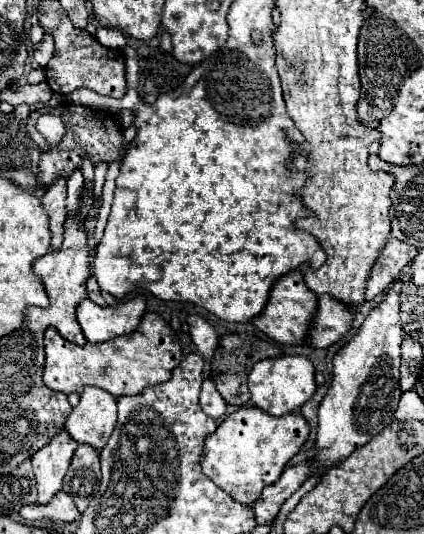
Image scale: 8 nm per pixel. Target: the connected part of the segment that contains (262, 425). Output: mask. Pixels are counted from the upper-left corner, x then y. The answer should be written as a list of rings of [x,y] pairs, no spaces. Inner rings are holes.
[[[244,406],[244,408],[238,408],[236,412],[232,412],[218,428],[214,434],[210,434],[206,438],[206,444],[204,444],[204,454],[202,454],[202,472],[212,478],[222,490],[226,490],[236,502],[242,502],[246,506],[254,504],[262,490],[270,484],[274,484],[280,474],[284,472],[286,464],[290,462],[292,456],[296,456],[302,448],[302,444],[308,440],[308,434],[310,434],[310,424],[306,422],[306,418],[302,414],[286,414],[286,416],[270,416],[266,414],[264,410],[258,410],[256,406]]]

